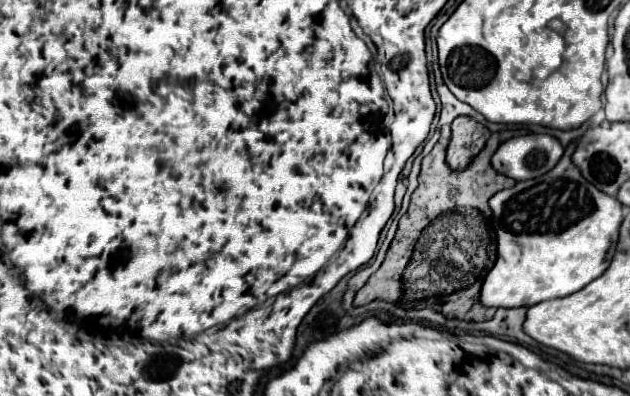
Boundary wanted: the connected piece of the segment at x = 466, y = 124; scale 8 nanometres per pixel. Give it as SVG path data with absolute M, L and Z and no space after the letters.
M465 116L455 118L451 130L453 138L447 150L447 164L451 166L451 170L465 170L473 162L473 158L483 150L491 132L473 118Z

